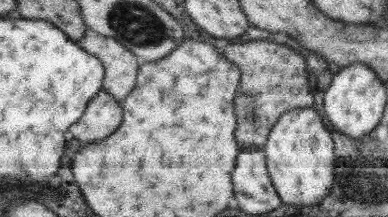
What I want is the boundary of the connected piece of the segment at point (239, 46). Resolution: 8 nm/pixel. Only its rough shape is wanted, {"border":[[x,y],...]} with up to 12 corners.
{"border":[[274,41],[229,45],[241,69],[237,141],[264,149],[313,105],[305,59]]}

